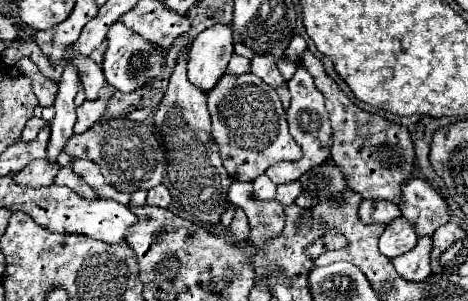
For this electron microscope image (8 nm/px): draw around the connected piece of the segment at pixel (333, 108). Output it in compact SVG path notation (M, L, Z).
M310 49L304 51L300 63L314 77L314 85L326 97L326 109L332 123L332 159L346 173L350 189L360 193L364 199L386 199L394 205L400 205L402 185L408 181L416 161L414 143L408 129L354 105L338 87L338 83L328 77L322 61L314 57Z

